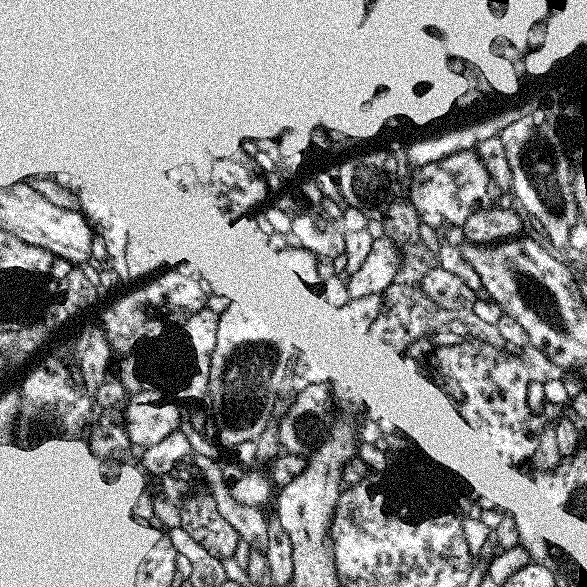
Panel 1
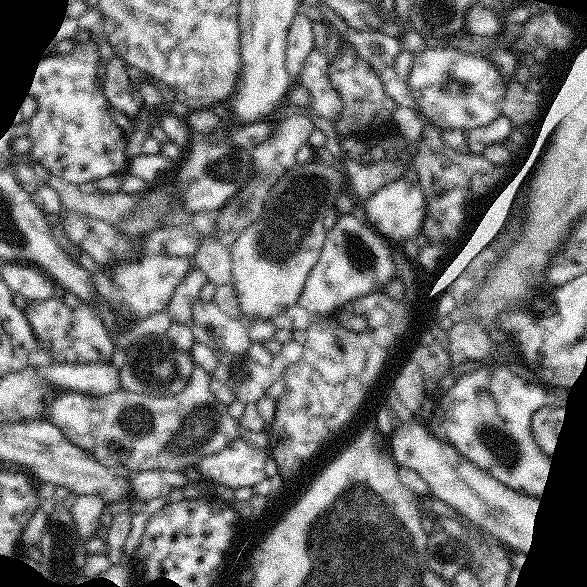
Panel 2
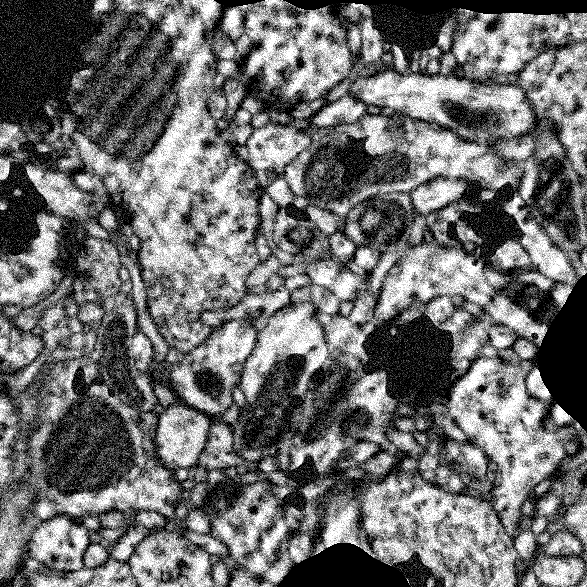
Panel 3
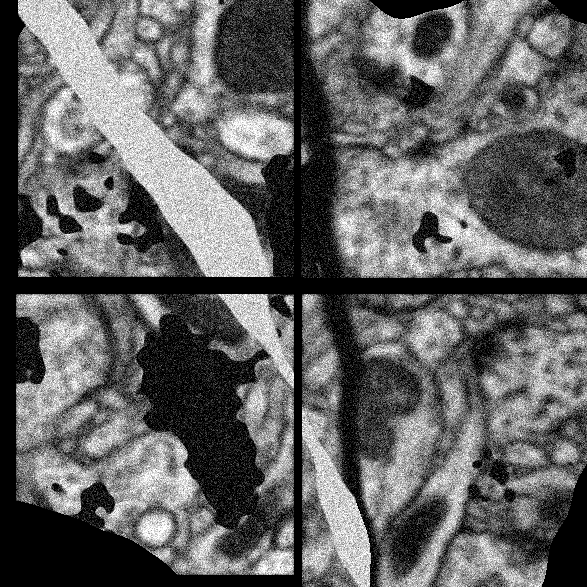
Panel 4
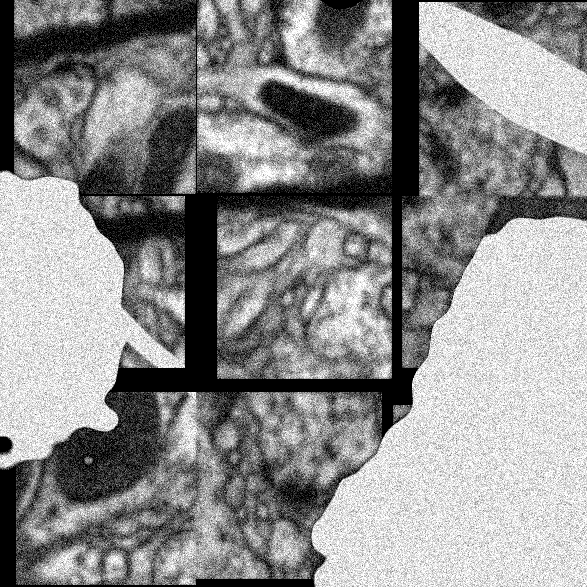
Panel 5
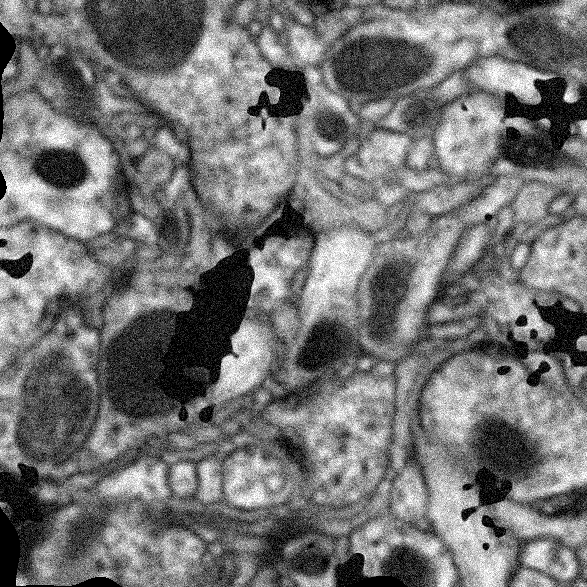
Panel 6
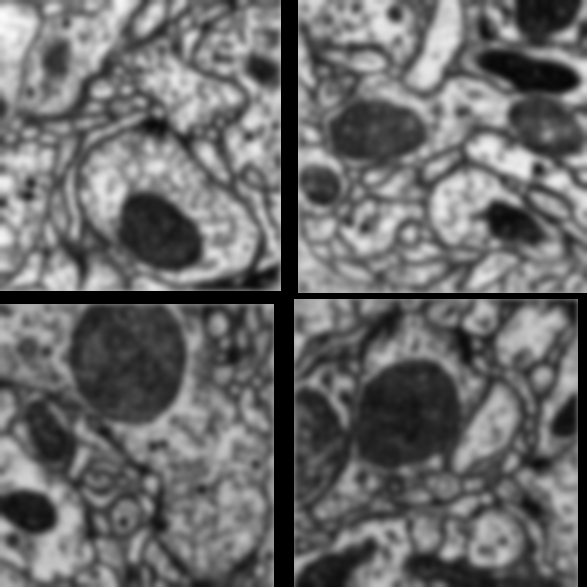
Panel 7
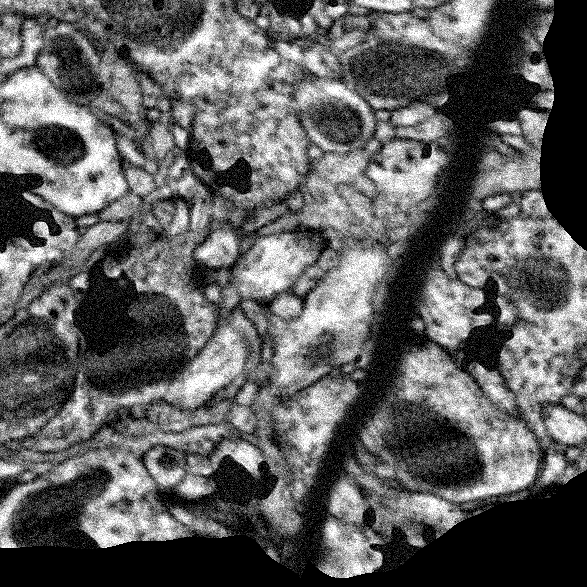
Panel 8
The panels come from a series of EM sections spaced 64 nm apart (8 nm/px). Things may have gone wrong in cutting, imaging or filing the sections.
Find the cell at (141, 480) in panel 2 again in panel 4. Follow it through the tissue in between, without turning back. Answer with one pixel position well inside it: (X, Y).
(451, 388)

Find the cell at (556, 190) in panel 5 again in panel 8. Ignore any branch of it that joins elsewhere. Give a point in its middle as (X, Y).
(340, 497)

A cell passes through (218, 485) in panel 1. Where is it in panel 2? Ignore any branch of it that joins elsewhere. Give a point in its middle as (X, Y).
(325, 101)

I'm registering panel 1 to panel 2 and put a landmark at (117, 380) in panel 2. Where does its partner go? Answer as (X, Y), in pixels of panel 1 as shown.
(398, 158)

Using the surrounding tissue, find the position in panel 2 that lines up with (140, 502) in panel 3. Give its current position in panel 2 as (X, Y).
(468, 162)

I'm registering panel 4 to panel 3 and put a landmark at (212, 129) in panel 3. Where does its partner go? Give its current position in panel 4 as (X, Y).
(469, 264)

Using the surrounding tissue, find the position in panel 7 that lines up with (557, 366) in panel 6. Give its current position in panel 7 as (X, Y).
(218, 153)

